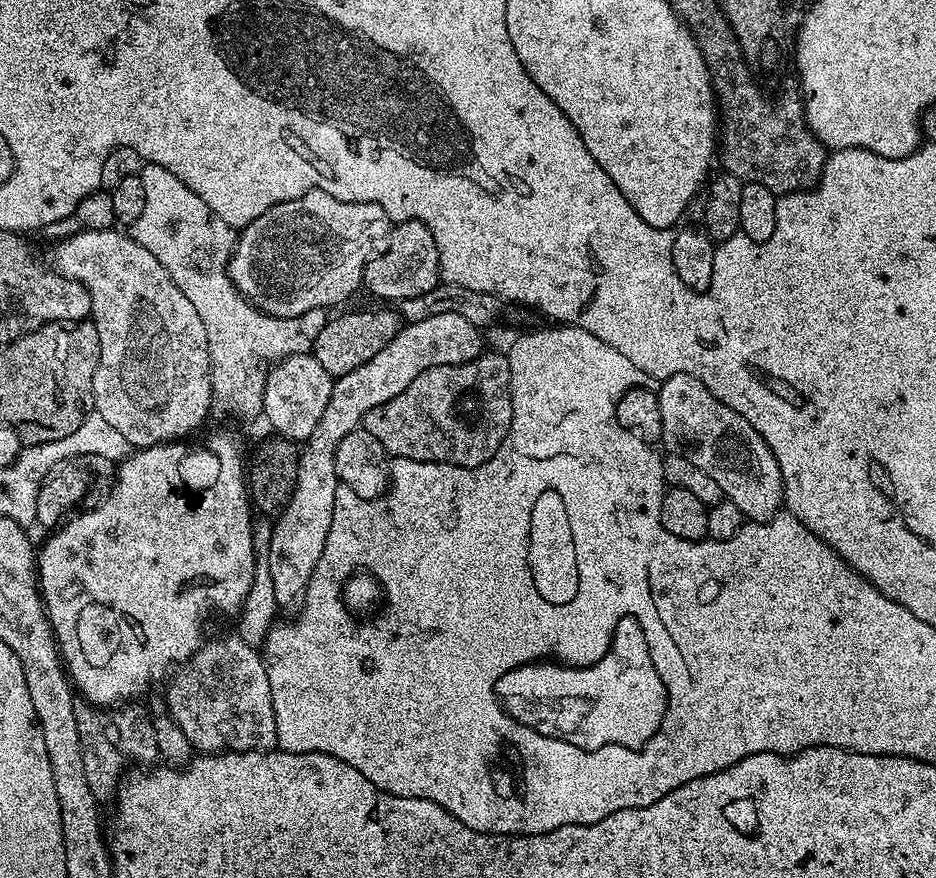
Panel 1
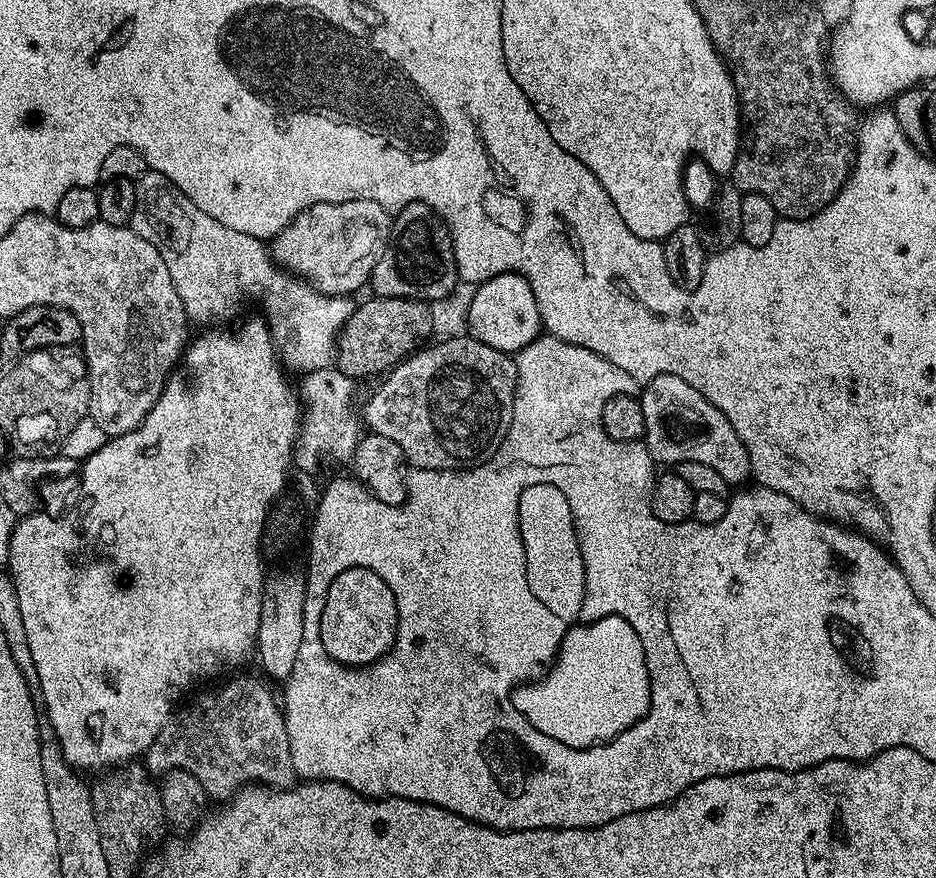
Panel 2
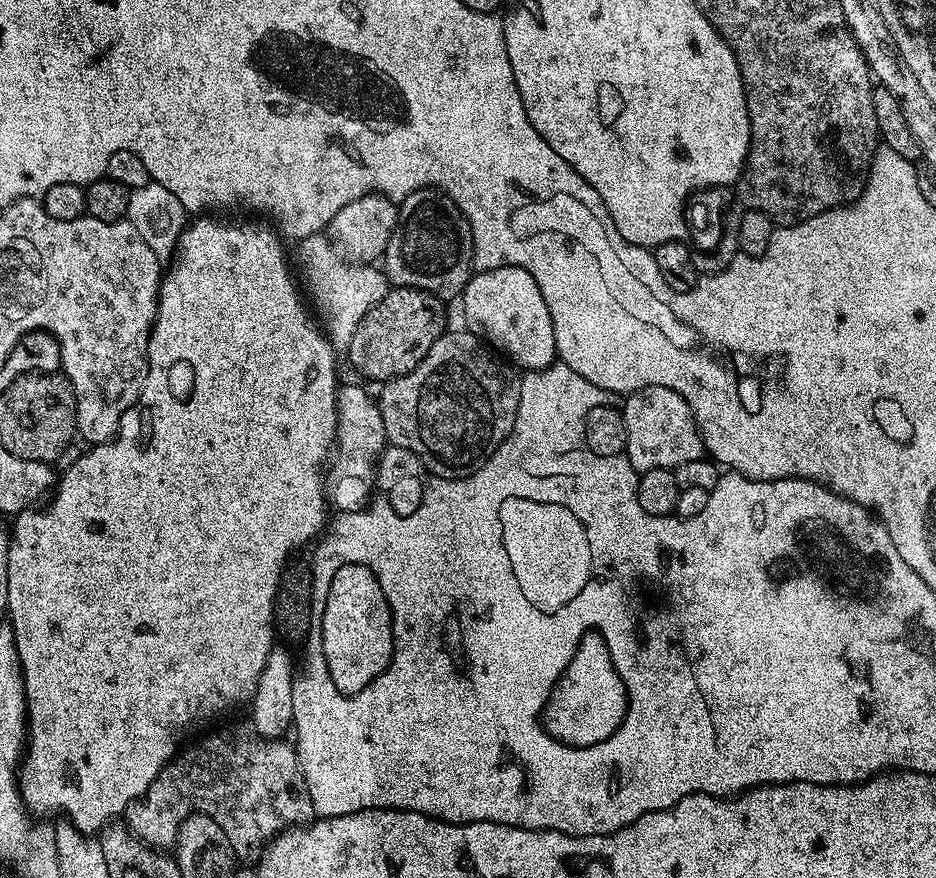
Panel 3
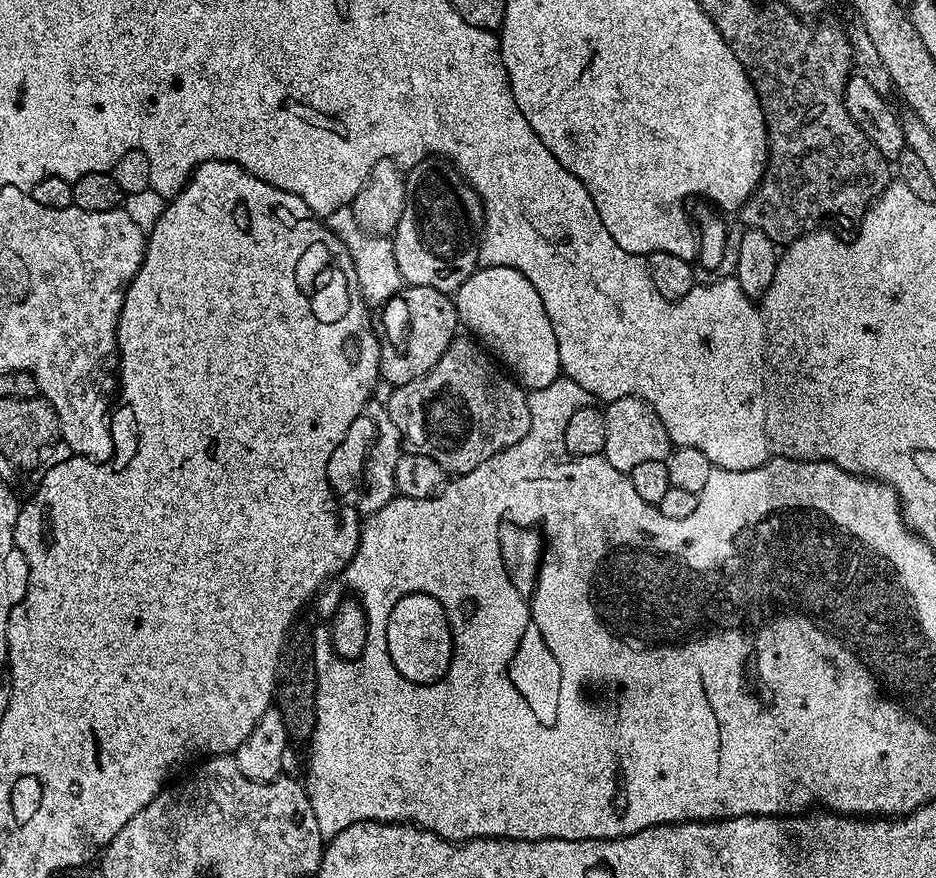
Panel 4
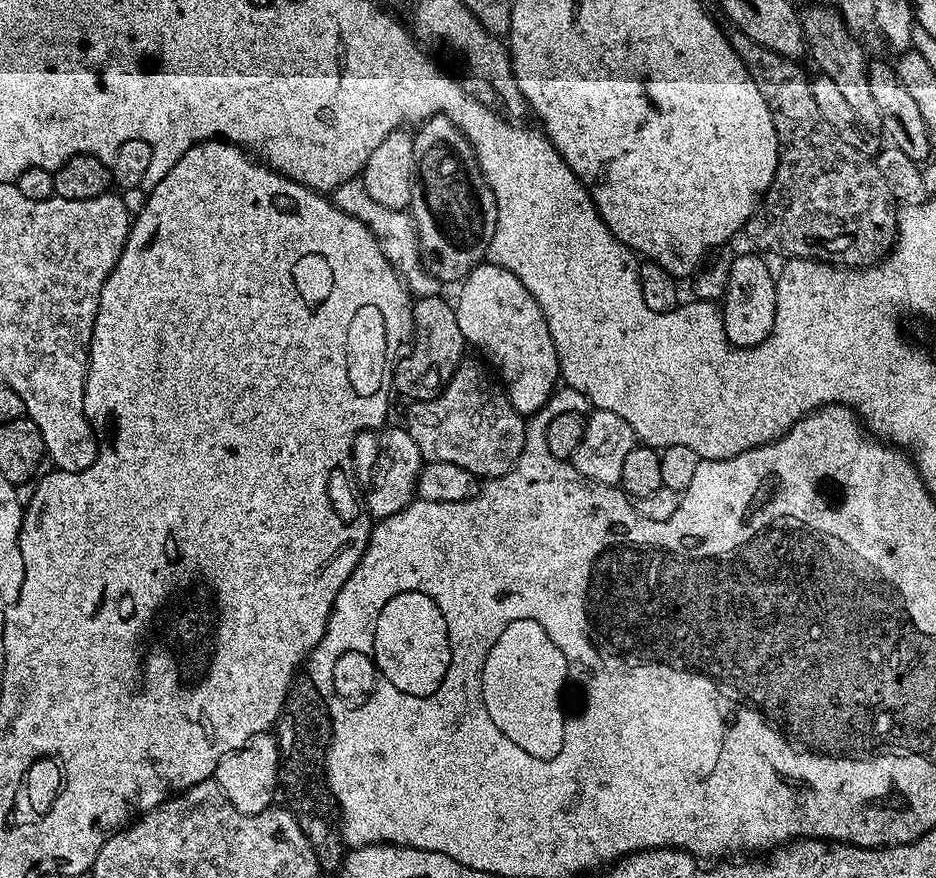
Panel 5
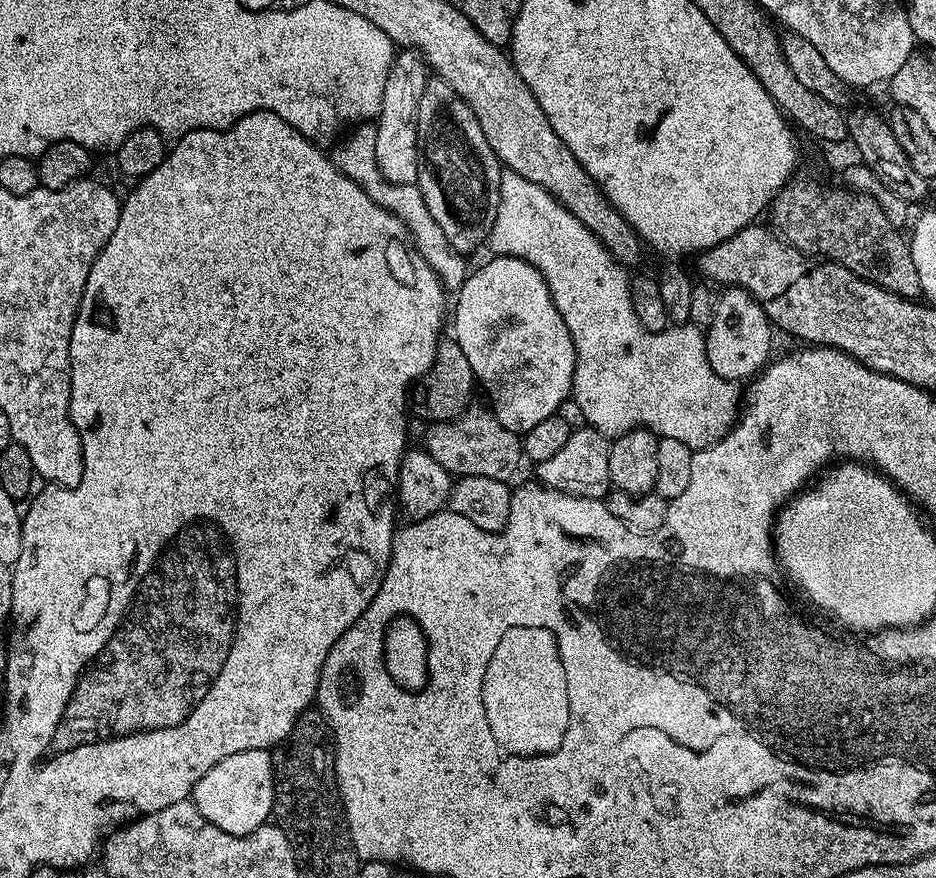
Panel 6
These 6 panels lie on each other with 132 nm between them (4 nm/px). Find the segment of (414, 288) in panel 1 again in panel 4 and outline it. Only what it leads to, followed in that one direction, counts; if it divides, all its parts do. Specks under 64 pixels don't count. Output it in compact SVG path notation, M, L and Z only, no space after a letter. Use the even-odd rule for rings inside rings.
M436 158L423 160L421 164L407 169L406 179L404 181L406 190L406 210L402 210L402 218L398 222L394 235L391 237L394 246L394 256L398 258L398 270L402 274L405 285L413 284L414 286L434 286L434 290L442 290L443 292L454 294L462 286L462 282L466 282L466 278L470 278L470 274L475 272L480 263L480 233L484 227L484 206L480 203L480 195L476 193L464 178L464 173L458 171L450 162L441 162Z

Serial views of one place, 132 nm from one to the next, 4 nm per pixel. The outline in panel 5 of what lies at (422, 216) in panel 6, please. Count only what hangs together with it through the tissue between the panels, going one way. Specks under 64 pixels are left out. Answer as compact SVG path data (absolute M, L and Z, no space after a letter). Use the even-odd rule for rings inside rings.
M360 178L342 182L342 186L338 186L330 194L330 199L334 206L338 206L338 210L358 218L358 222L365 224L374 233L380 249L386 254L400 279L408 285L413 297L441 295L442 281L428 273L424 258L420 255L420 239L416 233L416 224L412 221L411 211L403 208L390 210L390 206L381 206L379 202L374 202L374 198L370 198L366 190L363 179Z

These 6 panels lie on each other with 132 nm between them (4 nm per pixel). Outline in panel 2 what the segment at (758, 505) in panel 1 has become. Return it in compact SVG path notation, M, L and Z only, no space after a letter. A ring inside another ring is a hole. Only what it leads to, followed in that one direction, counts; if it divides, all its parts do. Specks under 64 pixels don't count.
M658 374L643 385L638 399L642 406L642 418L644 419L642 443L648 447L648 453L652 455L653 461L657 465L675 466L682 462L702 462L705 466L718 470L718 474L722 474L722 478L730 486L743 485L745 483L743 480L752 476L750 458L742 438L738 438L734 426L730 426L726 414L722 414L722 410L718 410L718 406L711 404L705 396L698 394L698 390L694 390L694 386L690 386L690 382L686 382L674 374Z

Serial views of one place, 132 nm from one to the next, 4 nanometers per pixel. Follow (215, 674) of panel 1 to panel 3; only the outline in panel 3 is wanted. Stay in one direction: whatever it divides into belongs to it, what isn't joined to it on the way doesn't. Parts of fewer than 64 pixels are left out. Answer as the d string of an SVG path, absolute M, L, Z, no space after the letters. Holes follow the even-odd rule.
M249 734L245 740L231 740L228 736L208 736L205 740L198 741L193 748L185 747L177 751L158 774L158 778L150 782L142 802L129 806L122 817L123 823L149 848L168 850L176 843L182 821L192 813L200 812L214 818L214 822L222 826L222 834L226 834L233 853L240 860L242 858L244 862L248 862L259 857L279 832L310 824L316 816L310 802L310 790L306 790L306 778L302 778L295 747L286 741L284 738L265 740L255 734Z

